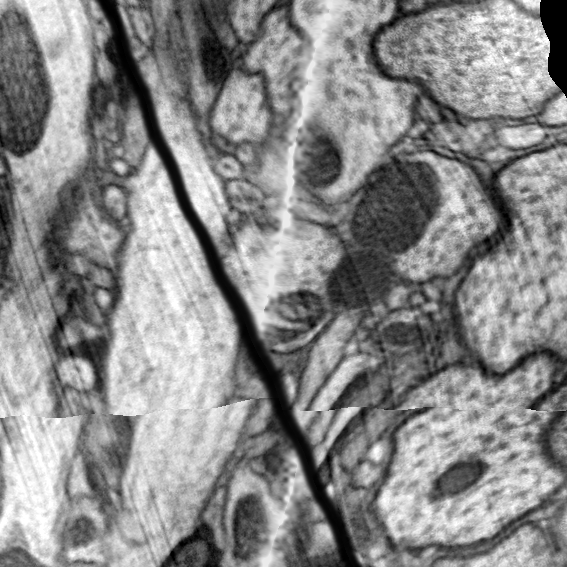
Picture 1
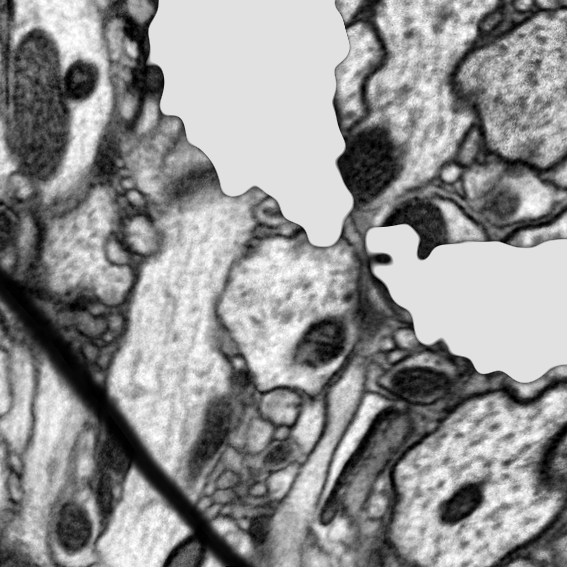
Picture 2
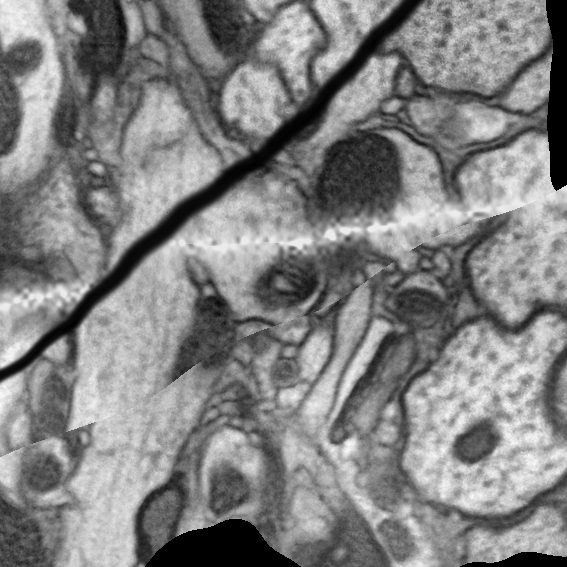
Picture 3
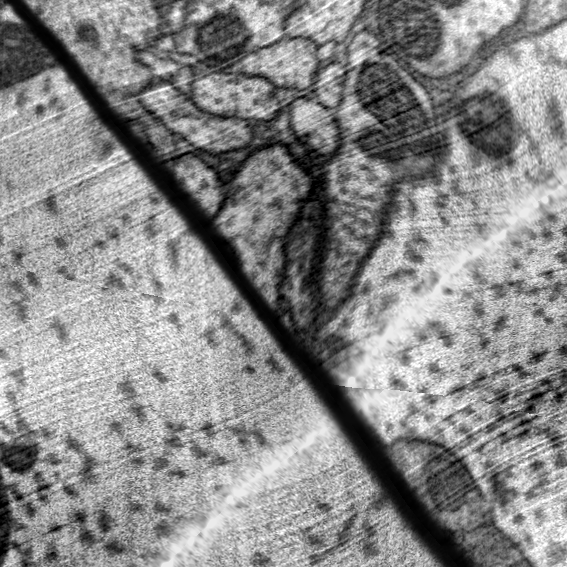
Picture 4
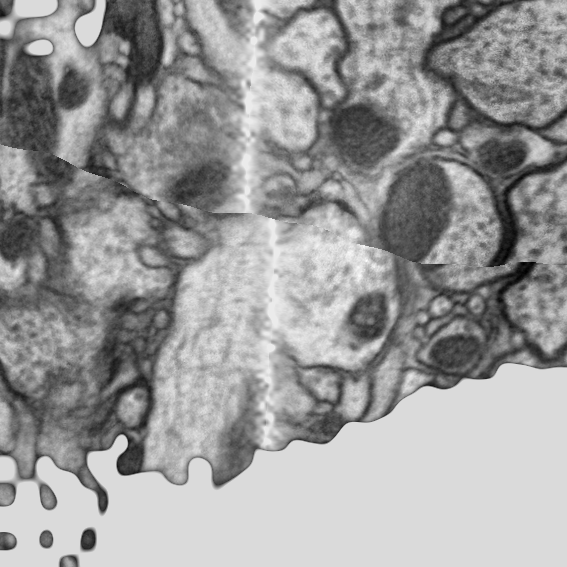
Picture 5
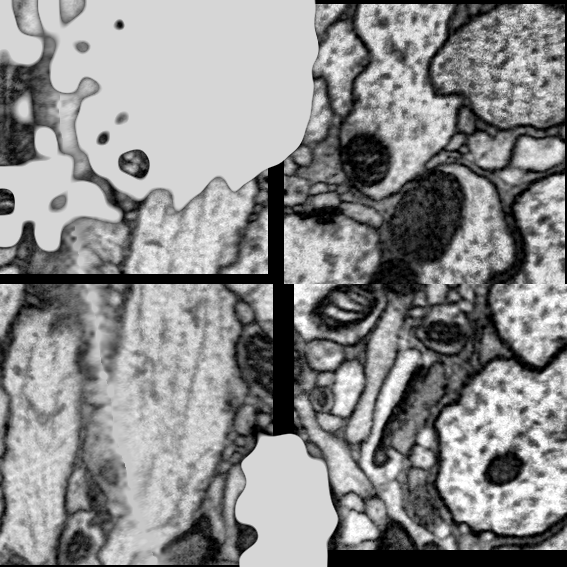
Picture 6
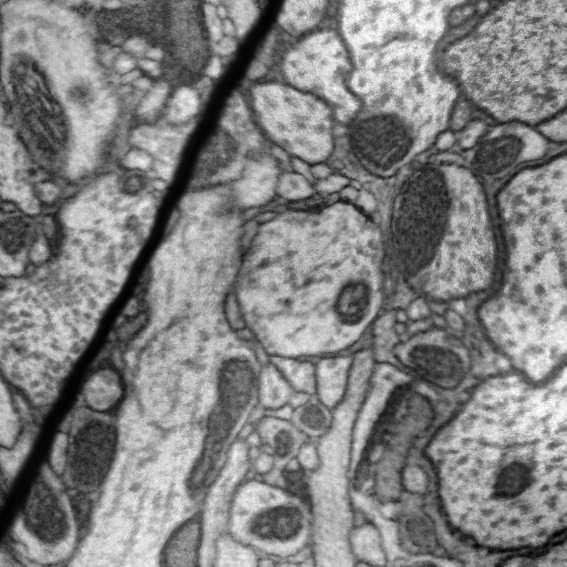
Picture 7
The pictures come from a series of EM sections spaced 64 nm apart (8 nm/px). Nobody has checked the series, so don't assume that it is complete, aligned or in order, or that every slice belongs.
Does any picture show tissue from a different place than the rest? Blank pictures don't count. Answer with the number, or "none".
4

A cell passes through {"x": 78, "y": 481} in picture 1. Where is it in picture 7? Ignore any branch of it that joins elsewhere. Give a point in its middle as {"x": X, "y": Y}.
{"x": 57, "y": 452}

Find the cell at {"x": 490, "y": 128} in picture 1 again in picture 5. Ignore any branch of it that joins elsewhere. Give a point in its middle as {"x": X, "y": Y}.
{"x": 473, "y": 138}

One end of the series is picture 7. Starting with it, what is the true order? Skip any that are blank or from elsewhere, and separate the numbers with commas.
7, 5, 2, 3, 6, 1

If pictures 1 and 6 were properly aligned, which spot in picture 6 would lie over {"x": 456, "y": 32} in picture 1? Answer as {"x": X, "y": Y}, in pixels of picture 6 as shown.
{"x": 493, "y": 37}

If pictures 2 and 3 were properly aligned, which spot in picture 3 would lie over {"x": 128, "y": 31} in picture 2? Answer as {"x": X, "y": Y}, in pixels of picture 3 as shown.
{"x": 74, "y": 5}

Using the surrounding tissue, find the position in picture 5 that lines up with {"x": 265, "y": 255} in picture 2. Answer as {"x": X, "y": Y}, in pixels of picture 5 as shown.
{"x": 302, "y": 240}

